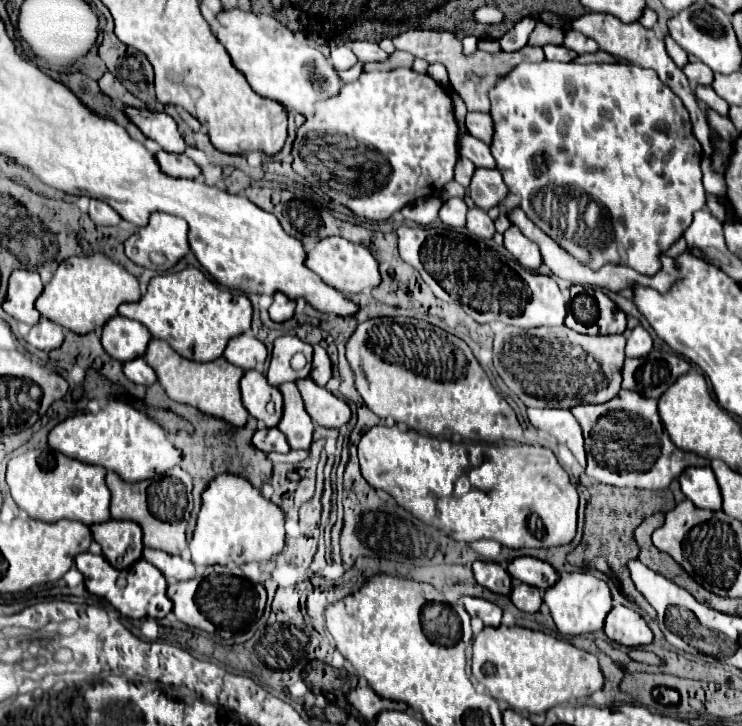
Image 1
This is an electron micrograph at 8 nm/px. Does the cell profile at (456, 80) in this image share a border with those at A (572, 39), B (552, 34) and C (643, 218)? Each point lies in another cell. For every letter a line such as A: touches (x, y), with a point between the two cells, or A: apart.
A: apart
B: touches (534, 46)
C: touches (507, 74)

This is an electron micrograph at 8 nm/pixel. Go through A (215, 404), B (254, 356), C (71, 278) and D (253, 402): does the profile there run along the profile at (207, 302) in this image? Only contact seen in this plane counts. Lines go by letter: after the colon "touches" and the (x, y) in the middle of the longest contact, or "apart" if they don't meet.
A: touches (182, 355)
B: touches (233, 338)
C: touches (127, 301)
D: apart

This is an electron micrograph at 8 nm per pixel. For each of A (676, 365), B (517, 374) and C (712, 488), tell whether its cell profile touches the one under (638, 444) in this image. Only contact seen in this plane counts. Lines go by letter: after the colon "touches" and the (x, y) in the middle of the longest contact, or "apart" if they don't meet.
A: touches (639, 393)
B: touches (598, 403)
C: touches (692, 466)

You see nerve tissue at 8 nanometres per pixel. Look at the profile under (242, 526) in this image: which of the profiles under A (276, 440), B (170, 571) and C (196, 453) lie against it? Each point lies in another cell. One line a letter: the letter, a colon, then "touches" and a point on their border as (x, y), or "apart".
A: apart
B: touches (180, 557)
C: touches (234, 474)

